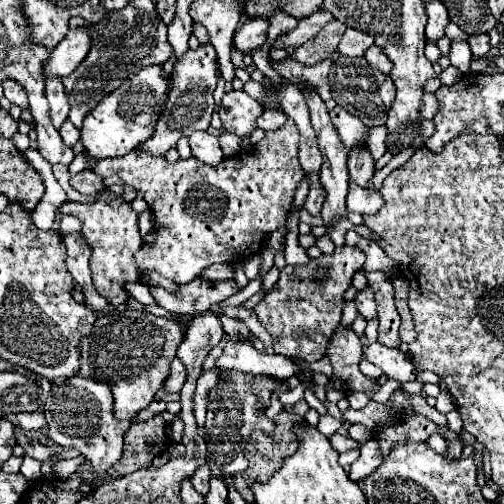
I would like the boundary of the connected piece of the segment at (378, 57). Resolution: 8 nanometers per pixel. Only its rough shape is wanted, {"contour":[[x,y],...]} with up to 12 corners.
{"contour":[[371,46],[365,52],[373,68],[383,74],[391,72],[391,60],[379,46]]}

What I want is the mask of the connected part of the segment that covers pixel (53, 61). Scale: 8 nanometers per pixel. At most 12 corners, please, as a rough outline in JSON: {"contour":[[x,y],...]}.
{"contour":[[73,28],[55,46],[45,76],[65,78],[87,56],[91,34]]}

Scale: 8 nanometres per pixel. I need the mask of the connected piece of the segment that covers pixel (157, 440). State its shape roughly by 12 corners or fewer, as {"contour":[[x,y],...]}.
{"contour":[[161,416],[133,420],[123,456],[107,470],[121,478],[171,446]]}

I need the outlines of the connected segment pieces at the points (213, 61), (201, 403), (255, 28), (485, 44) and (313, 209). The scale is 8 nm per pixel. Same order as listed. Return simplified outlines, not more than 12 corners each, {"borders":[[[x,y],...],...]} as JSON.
{"borders":[[[209,42],[175,60],[155,134],[159,156],[183,126],[209,128],[217,56]],[[219,370],[203,372],[197,380],[193,416],[197,426],[205,424],[209,390],[219,382]],[[265,18],[245,20],[233,46],[249,54],[267,40]],[[489,34],[471,36],[469,46],[475,58],[489,52]],[[309,174],[311,188],[303,208],[319,214],[325,192],[319,184],[319,174]]]}

